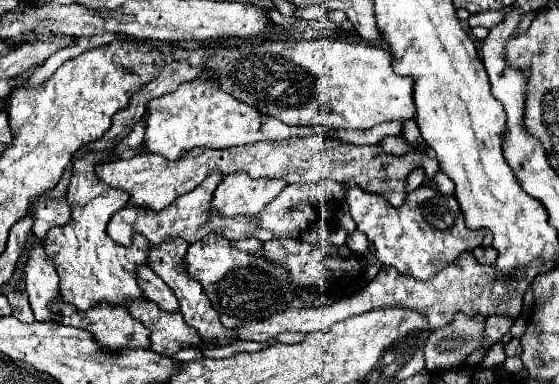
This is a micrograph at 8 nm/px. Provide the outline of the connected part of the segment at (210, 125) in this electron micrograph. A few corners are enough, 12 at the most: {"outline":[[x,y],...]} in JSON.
{"outline":[[182,82],[148,104],[144,142],[178,160],[196,146],[323,135]]}

